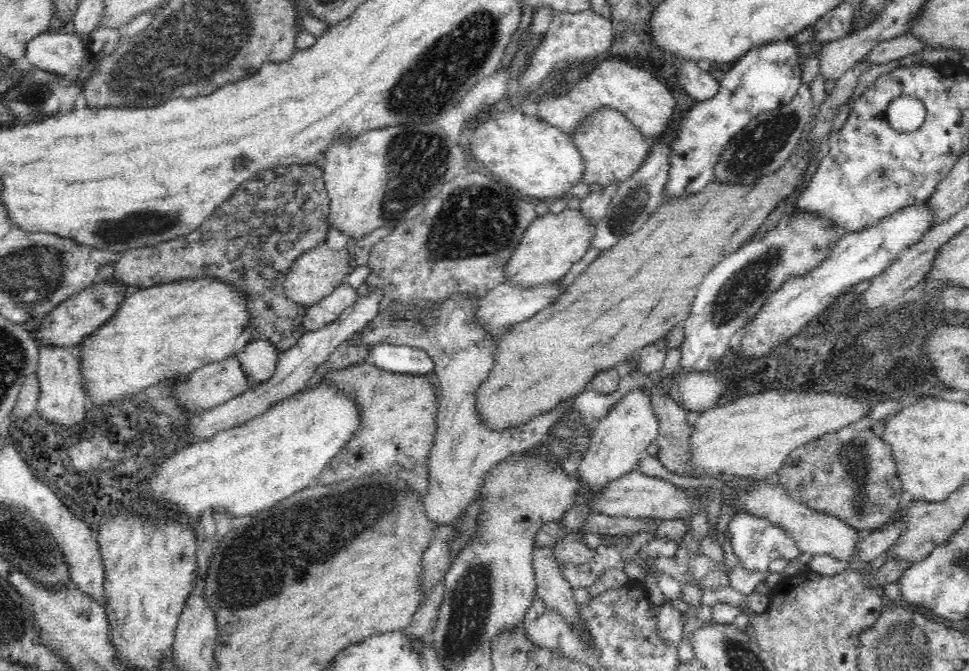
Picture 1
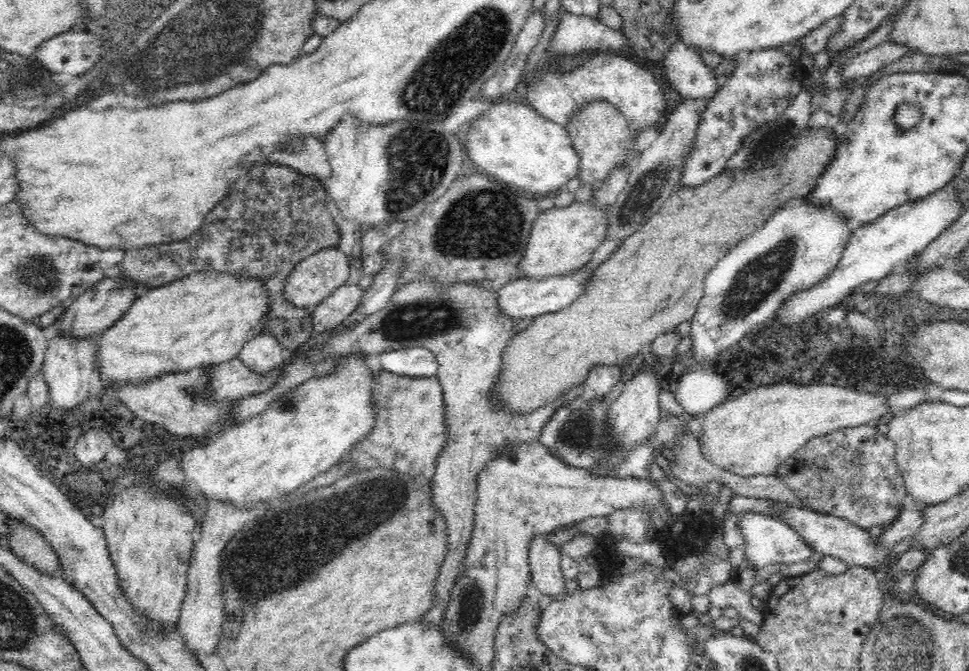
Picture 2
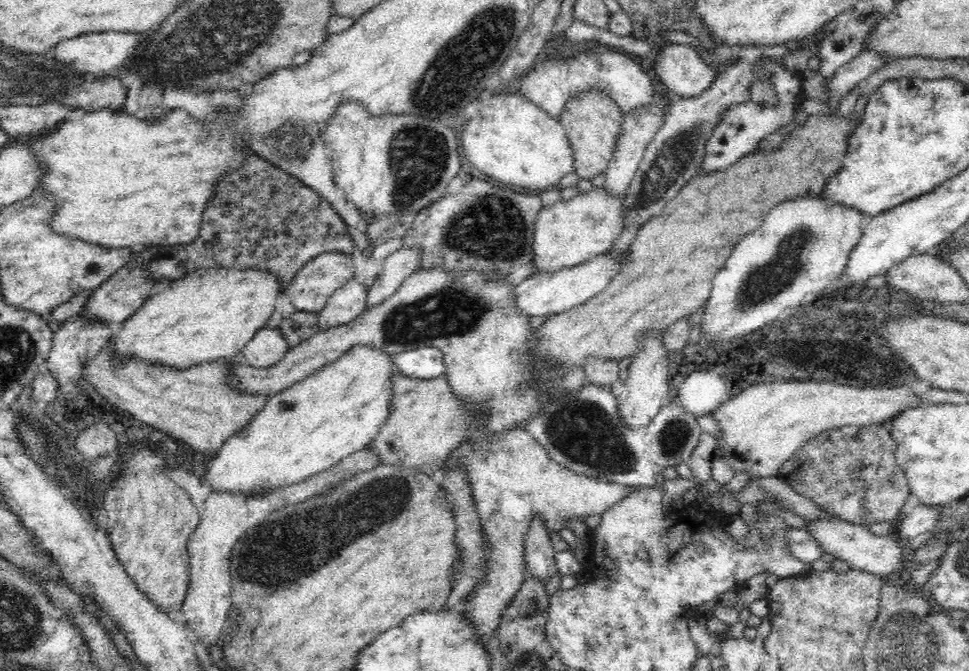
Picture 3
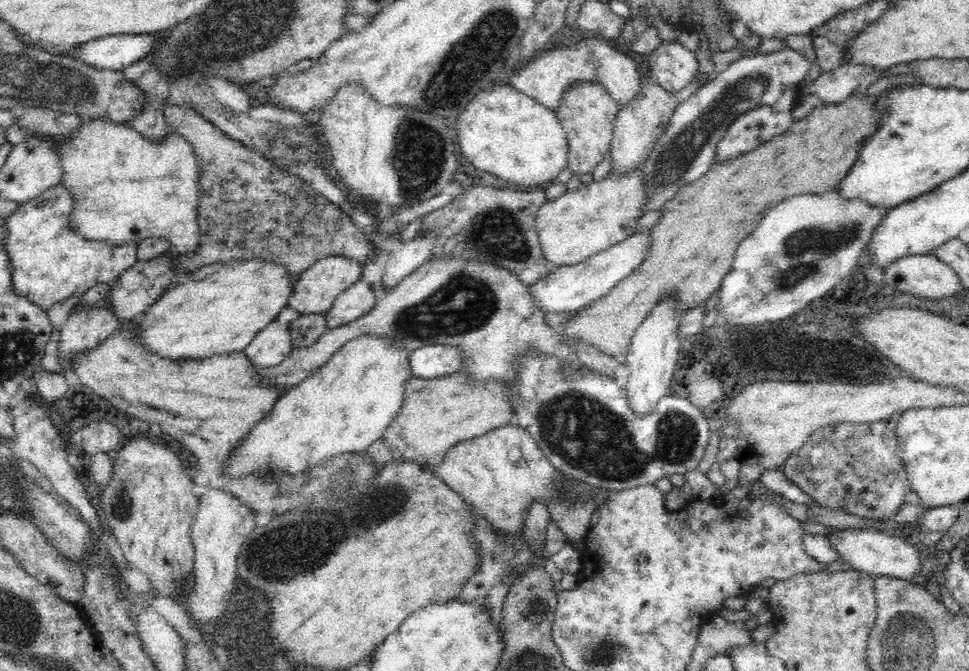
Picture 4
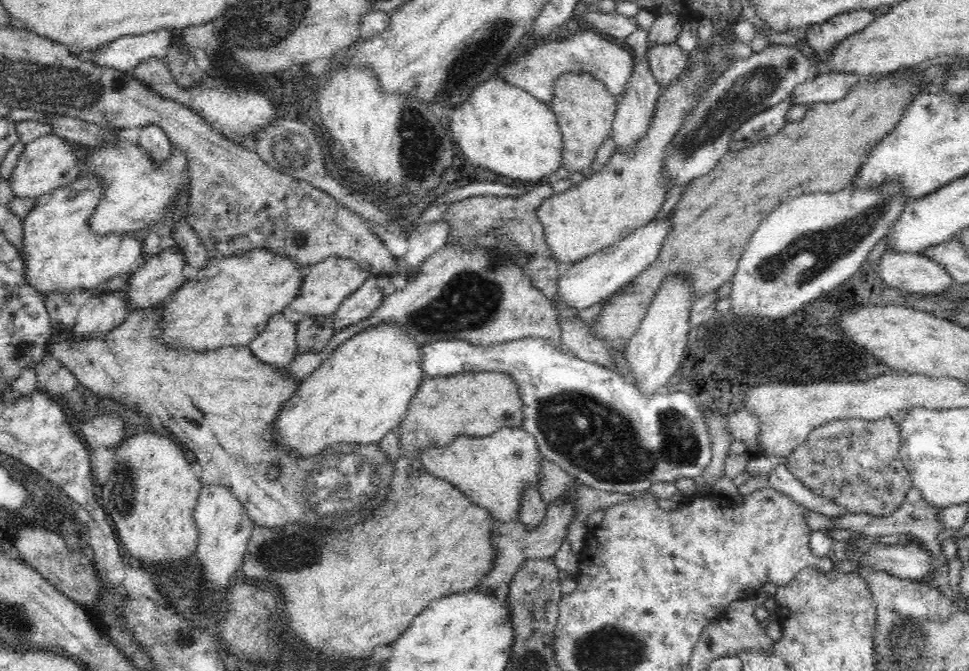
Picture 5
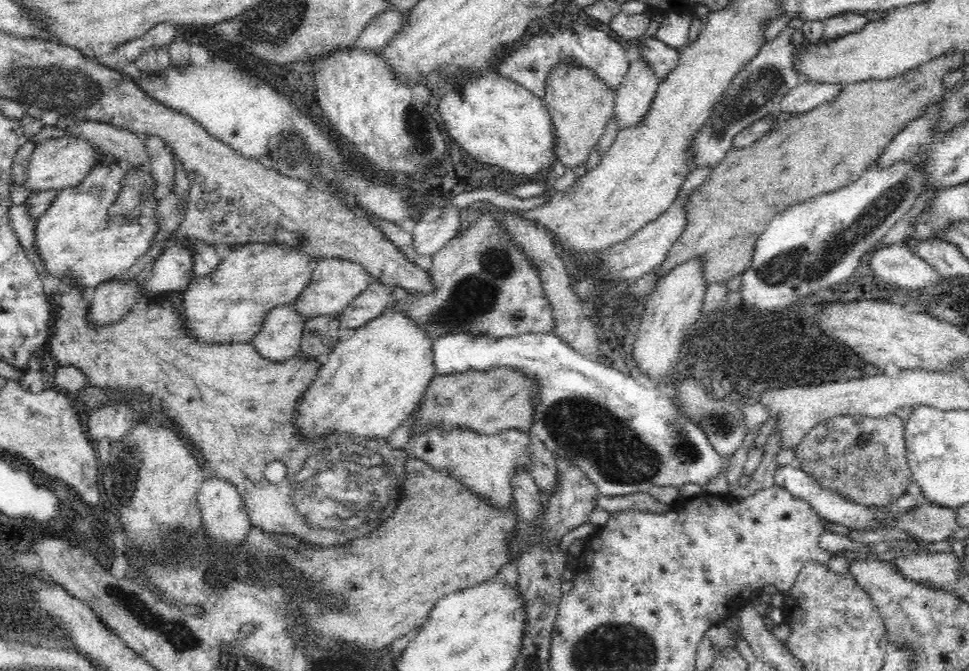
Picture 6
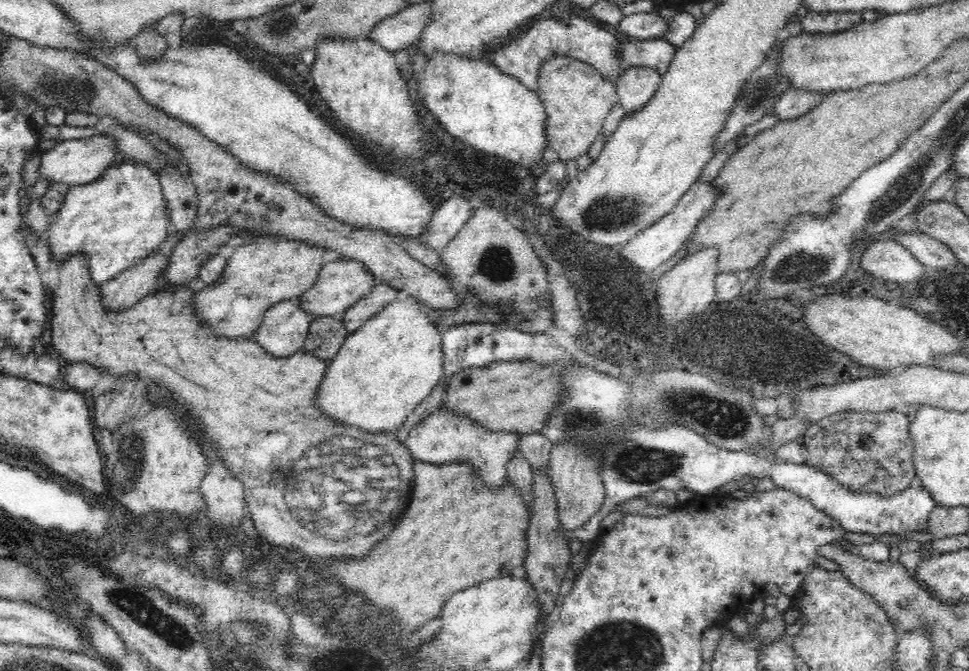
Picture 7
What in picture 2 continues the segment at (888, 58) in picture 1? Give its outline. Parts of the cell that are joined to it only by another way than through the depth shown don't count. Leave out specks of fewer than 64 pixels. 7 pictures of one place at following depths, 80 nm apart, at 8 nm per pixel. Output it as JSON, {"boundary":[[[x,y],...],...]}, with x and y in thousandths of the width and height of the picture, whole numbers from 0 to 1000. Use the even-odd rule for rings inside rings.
{"boundary":[[[921,60],[910,63],[900,75],[891,77],[883,83],[881,89],[877,89],[870,101],[868,112],[870,119],[898,113],[898,110],[906,109],[912,98],[922,95],[925,89],[929,89],[929,86],[939,79],[940,75],[933,67],[929,67],[929,64],[923,64]]]}

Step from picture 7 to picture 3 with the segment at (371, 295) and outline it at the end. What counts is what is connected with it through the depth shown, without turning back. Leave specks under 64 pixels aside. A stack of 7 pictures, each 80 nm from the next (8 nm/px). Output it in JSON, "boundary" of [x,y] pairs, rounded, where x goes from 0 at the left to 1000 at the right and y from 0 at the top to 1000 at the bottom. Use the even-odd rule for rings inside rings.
{"boundary":[[[361,417],[341,438],[336,453],[326,466],[328,492],[348,487],[369,474],[378,456],[380,428]]]}

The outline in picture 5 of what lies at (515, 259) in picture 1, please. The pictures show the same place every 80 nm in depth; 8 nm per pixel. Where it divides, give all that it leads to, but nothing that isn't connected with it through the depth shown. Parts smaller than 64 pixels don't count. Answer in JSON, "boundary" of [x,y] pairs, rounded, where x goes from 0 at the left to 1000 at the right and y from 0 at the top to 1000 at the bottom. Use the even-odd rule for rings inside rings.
{"boundary":[[[744,42],[738,46],[736,57],[737,66],[733,72],[733,83],[728,86],[724,79],[716,75],[714,79],[714,98],[710,101],[710,110],[705,113],[699,124],[693,124],[691,128],[685,130],[683,137],[683,146],[679,152],[679,164],[676,167],[673,188],[670,188],[669,197],[662,206],[662,210],[656,219],[653,231],[644,231],[642,228],[635,227],[631,234],[630,241],[623,249],[621,256],[613,259],[607,268],[603,268],[596,277],[588,279],[581,288],[570,291],[561,300],[557,310],[554,313],[557,332],[560,334],[559,343],[561,344],[561,353],[563,353],[563,362],[566,362],[566,371],[570,377],[570,386],[578,390],[596,390],[618,373],[628,368],[631,364],[638,361],[642,355],[650,352],[656,341],[667,337],[673,325],[677,322],[677,316],[681,313],[681,307],[685,304],[685,295],[687,295],[687,276],[686,264],[683,261],[683,244],[685,244],[685,224],[687,218],[693,209],[693,203],[704,191],[704,182],[706,182],[706,173],[710,170],[710,165],[716,162],[721,152],[720,145],[725,137],[724,133],[720,133],[722,128],[722,119],[729,116],[731,97],[737,97],[743,113],[746,104],[747,95],[751,95],[751,86],[757,83],[757,88],[774,86],[778,77],[775,75],[772,66],[764,63],[760,58],[757,51],[753,52],[755,66],[750,66],[748,60],[744,60],[743,52],[739,52],[739,48],[743,49]]]}

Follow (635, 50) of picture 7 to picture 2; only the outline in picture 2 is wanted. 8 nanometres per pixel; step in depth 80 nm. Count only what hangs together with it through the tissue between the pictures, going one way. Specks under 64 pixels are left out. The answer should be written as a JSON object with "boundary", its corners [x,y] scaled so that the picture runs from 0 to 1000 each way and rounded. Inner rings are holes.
{"boundary":[[[696,63],[684,97],[690,122],[708,149],[733,149],[740,140],[739,112],[729,98],[722,79]]]}

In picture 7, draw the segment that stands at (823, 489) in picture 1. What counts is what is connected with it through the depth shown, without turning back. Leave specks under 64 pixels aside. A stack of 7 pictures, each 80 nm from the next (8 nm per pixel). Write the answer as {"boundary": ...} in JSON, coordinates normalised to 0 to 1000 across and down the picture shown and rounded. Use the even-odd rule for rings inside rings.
{"boundary":[[[869,613],[847,623],[834,635],[827,651],[832,683],[828,692],[852,705],[857,714],[883,735],[902,735],[920,741],[939,726],[945,709],[935,618]]]}

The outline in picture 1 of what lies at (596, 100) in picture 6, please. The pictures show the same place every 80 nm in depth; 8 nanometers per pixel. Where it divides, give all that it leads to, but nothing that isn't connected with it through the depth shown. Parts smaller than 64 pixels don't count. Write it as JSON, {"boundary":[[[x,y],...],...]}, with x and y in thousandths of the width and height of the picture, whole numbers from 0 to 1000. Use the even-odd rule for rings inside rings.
{"boundary":[[[632,161],[607,171],[590,204],[605,249],[601,270],[607,276],[616,274],[621,279],[639,276],[652,265],[667,241],[674,218],[667,212],[667,203],[644,170]]]}

